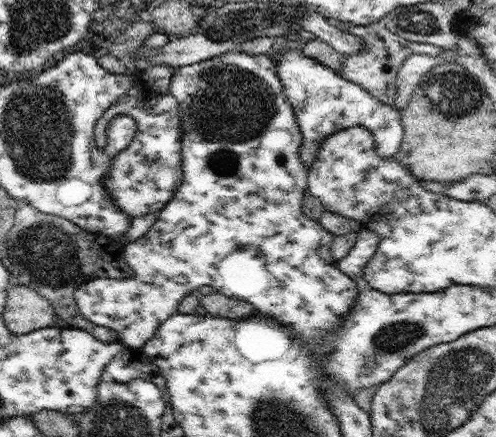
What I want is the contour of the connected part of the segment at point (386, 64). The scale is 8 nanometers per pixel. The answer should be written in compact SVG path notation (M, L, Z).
M380 21L364 26L352 25L347 29L350 34L357 36L363 42L363 49L357 53L352 53L343 61L341 68L343 76L364 88L370 96L374 96L374 99L380 100L381 103L386 105L392 105L396 101L398 70L400 70L408 56L411 54L425 54L437 57L439 54L445 54L445 51L438 46L417 43L389 31Z

